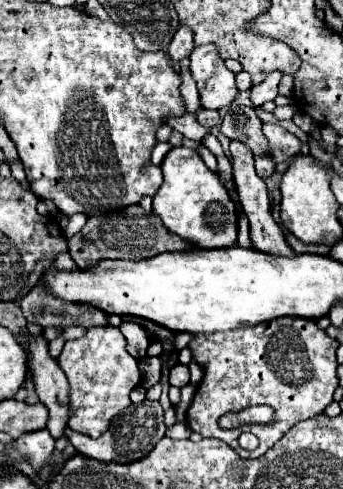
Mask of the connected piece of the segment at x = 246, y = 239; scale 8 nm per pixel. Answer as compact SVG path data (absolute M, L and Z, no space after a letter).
M240 213L240 223L238 223L238 247L250 247L250 235L248 235L248 219L244 213Z

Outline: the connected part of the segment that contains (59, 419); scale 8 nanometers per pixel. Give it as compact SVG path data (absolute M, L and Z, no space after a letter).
M28 337L30 341L30 369L34 373L34 387L40 397L40 401L46 405L50 419L48 419L48 431L64 431L70 407L70 387L66 381L64 371L58 367L58 363L48 353L48 341Z

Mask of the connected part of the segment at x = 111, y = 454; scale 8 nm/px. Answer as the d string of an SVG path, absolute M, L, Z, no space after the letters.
M146 399L138 405L130 405L126 411L122 411L122 415L118 415L118 419L114 419L114 423L110 423L108 431L98 439L90 439L88 435L78 435L74 431L66 431L66 435L70 437L76 451L86 457L106 461L106 463L108 461L130 463L130 461L138 461L144 455L148 455L154 449L154 445L164 437L164 431L166 431L166 425L164 425L160 403Z

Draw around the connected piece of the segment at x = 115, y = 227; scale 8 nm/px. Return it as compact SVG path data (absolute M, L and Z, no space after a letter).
M140 205L124 207L120 213L90 217L86 225L68 239L68 249L78 267L90 267L102 259L130 259L140 261L148 257L156 257L166 251L184 251L194 247L186 239L180 239L178 235L170 233L162 219L156 213L144 213Z

